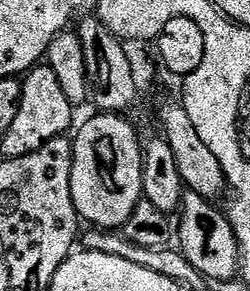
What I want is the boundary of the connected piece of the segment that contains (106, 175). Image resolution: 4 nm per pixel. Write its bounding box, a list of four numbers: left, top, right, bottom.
[71,112,144,232]

